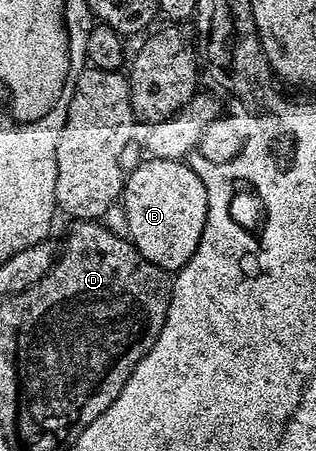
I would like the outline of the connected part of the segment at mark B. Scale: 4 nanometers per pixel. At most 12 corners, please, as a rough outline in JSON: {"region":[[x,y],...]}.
{"region":[[148,157],[126,175],[126,237],[177,272],[207,219],[198,169]]}

